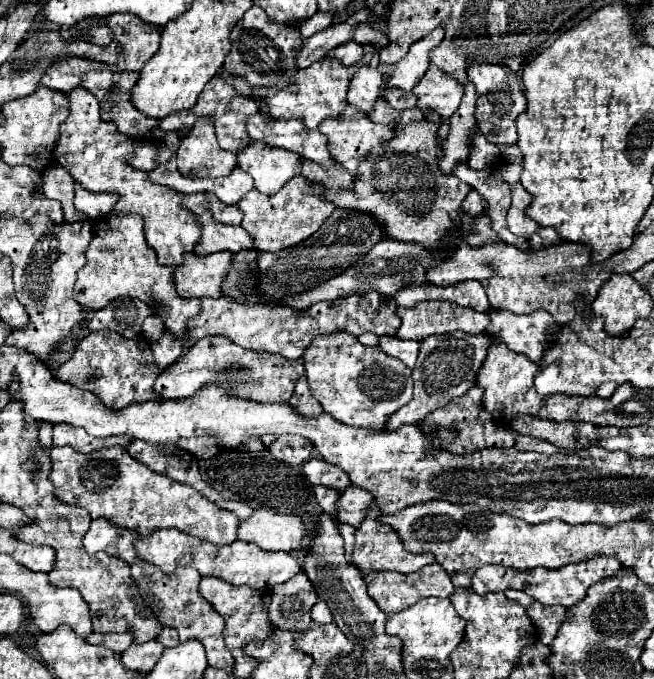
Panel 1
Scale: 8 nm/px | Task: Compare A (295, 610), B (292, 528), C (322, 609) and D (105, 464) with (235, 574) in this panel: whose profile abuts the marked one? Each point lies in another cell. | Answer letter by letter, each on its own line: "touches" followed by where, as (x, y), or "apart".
A: touches (284, 581)
B: touches (265, 549)
C: apart
D: touches (189, 534)

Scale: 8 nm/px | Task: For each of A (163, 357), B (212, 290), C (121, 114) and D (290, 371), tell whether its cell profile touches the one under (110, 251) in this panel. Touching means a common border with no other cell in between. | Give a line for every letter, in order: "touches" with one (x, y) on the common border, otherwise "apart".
A: touches (175, 340)
B: touches (176, 288)
C: apart
D: touches (186, 352)

